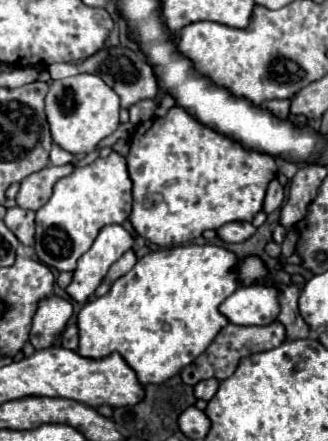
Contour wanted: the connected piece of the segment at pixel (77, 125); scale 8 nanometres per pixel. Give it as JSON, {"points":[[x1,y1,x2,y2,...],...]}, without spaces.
{"points":[[83,73,49,83,45,113,53,143,73,155,85,155,91,153,103,137,111,135,119,127,119,95,105,85,101,77]]}

